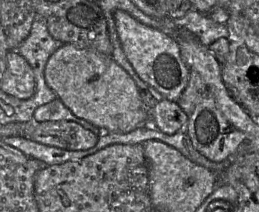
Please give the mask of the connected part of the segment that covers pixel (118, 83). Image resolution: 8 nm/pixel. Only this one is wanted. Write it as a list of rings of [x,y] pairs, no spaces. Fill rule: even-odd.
[[[64,44],[48,59],[44,70],[48,87],[78,118],[110,133],[129,133],[143,127],[150,111],[130,75],[112,58],[72,44]]]

